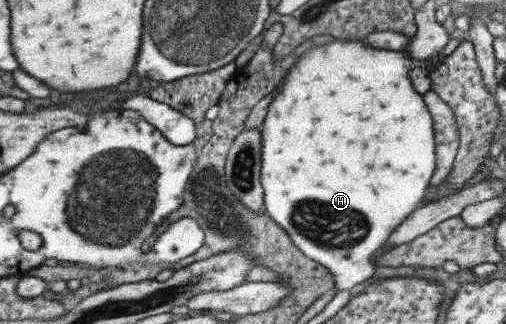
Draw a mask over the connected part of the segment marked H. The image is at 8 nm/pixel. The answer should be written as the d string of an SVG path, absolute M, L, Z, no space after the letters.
M335 38L332 42L311 48L298 59L298 62L283 79L285 81L285 83L281 83L283 89L281 89L281 85L278 87L278 92L269 105L267 117L261 127L263 142L263 171L261 173L263 173L263 187L265 187L264 207L267 207L265 210L267 213L271 213L271 217L275 217L275 221L279 221L279 225L283 225L283 229L287 229L287 233L291 233L291 239L295 245L299 245L298 248L307 257L330 269L337 280L337 292L351 289L351 287L359 285L361 281L382 275L381 272L375 270L374 263L371 262L371 255L377 249L381 249L381 246L385 245L402 223L423 206L426 193L432 185L433 173L438 167L436 131L433 127L434 117L423 94L415 91L414 80L410 74L413 68L429 69L429 65L429 60L413 58L403 51L377 49L366 44L363 40Z

